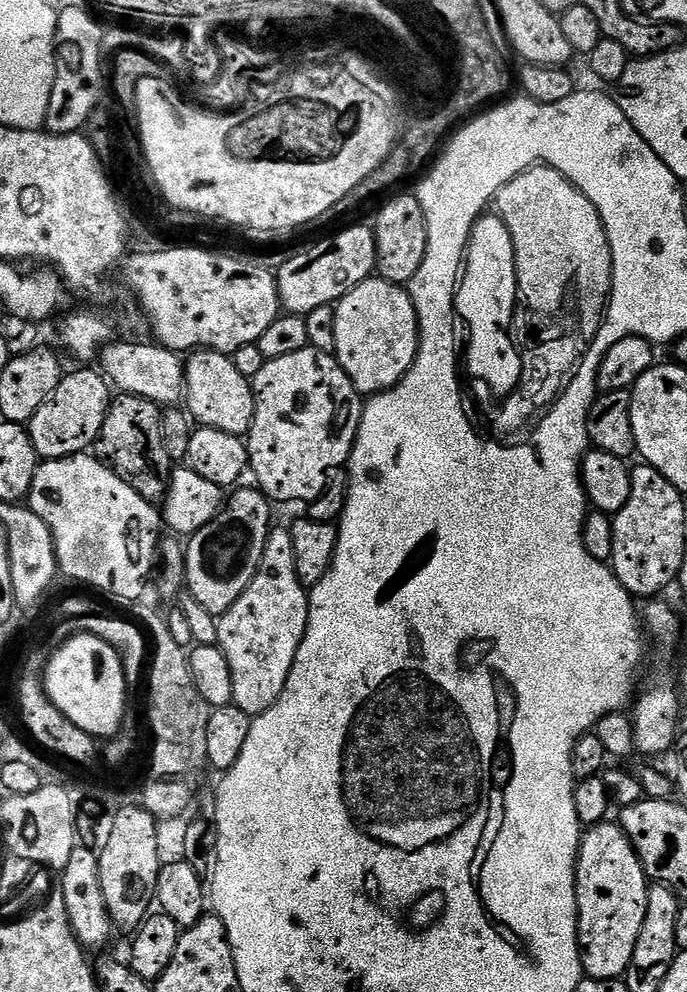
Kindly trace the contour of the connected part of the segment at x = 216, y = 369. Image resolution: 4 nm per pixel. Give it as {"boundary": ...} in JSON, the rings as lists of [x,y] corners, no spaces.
{"boundary":[[[207,350],[191,353],[184,366],[184,391],[188,412],[197,420],[197,425],[247,437],[254,422],[256,395],[252,393],[249,377],[243,376],[238,366],[234,366],[231,355]]]}

